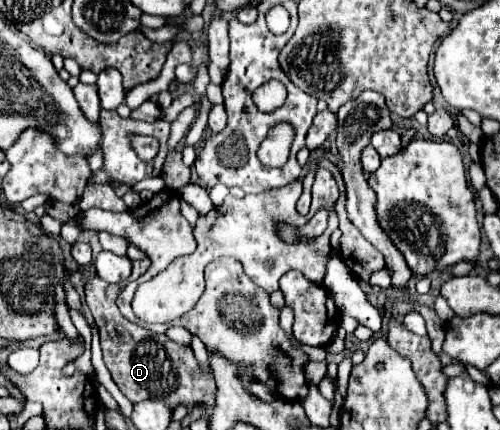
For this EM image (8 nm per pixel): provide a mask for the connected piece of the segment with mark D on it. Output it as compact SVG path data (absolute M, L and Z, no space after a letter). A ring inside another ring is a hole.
M97 275L85 283L85 299L101 331L103 359L107 369L111 371L113 381L119 385L121 393L133 403L143 399L159 399L165 401L171 409L175 409L181 403L199 405L201 401L205 401L205 405L213 405L215 379L211 375L205 375L203 379L203 373L197 365L191 347L179 345L171 341L167 335L157 335L121 317L115 303L121 289L123 285L107 283Z

